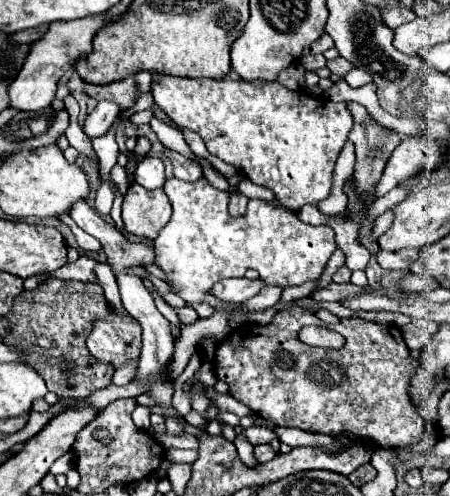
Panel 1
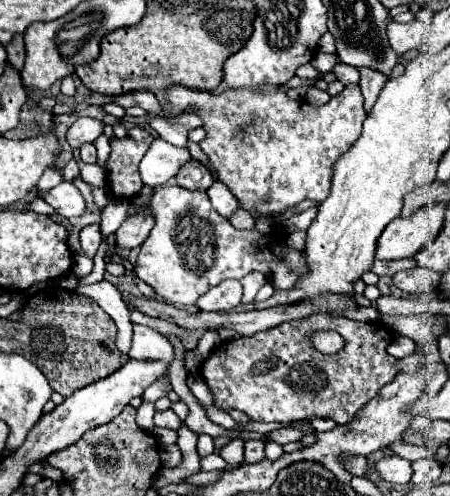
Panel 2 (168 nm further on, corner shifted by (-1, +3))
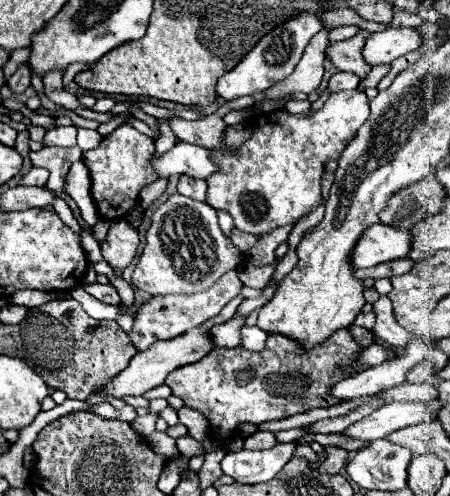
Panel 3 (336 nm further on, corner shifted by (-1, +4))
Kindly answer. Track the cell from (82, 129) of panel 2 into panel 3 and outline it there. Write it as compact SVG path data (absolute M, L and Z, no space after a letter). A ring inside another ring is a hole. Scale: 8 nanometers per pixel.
M75 126L53 128L53 130L45 132L43 146L75 146L75 136L77 136Z

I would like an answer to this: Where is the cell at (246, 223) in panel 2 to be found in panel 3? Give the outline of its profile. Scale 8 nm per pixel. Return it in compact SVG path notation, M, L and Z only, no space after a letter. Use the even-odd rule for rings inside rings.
M233 230L233 234L231 234L231 242L235 244L235 248L239 248L239 252L247 252L249 248L253 248L255 246L255 242L257 242L257 238L253 236L253 234L245 234L245 232L241 232L241 230Z

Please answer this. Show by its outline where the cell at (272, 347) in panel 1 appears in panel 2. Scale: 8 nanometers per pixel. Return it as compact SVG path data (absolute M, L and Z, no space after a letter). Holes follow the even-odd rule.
M317 313L301 321L291 321L277 325L273 329L255 333L251 337L239 337L233 341L221 343L215 353L201 365L201 377L215 393L215 405L219 409L239 409L247 413L253 421L277 421L277 423L291 423L291 421L303 421L311 417L323 417L333 419L337 423L349 423L357 413L371 401L383 385L391 383L393 377L399 373L397 361L393 355L387 353L387 347L395 335L379 323L361 323L347 319L343 315L329 315L329 313ZM317 329L333 329L345 337L345 349L337 355L323 355L315 351L307 343L307 335Z

